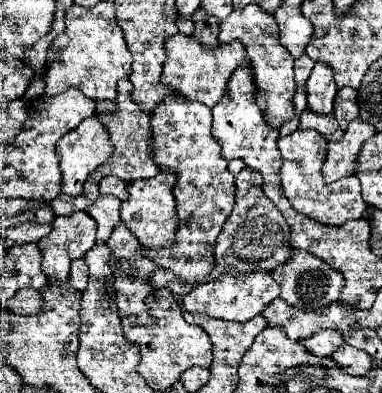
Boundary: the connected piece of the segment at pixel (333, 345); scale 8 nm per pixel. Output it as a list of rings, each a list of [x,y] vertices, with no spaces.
[[[330,329],[330,331],[316,333],[314,337],[302,341],[302,343],[306,343],[306,349],[310,349],[310,353],[322,357],[322,355],[332,355],[340,345],[346,343],[346,339],[344,339],[342,331],[336,331],[336,329],[332,331]]]

